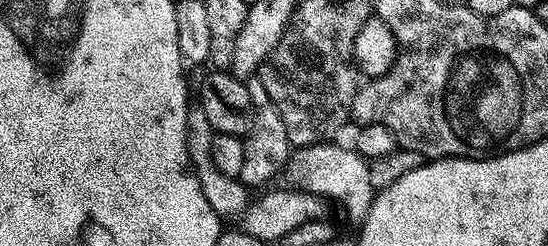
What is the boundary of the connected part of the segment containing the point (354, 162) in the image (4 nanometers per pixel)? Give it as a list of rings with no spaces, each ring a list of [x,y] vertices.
[[[337,142],[292,149],[286,164],[285,179],[288,180],[286,183],[294,189],[314,194],[328,201],[337,201],[357,224],[364,221],[366,214],[369,213],[375,195],[371,178],[368,177],[369,163],[352,147],[346,145],[343,147],[333,143]]]

